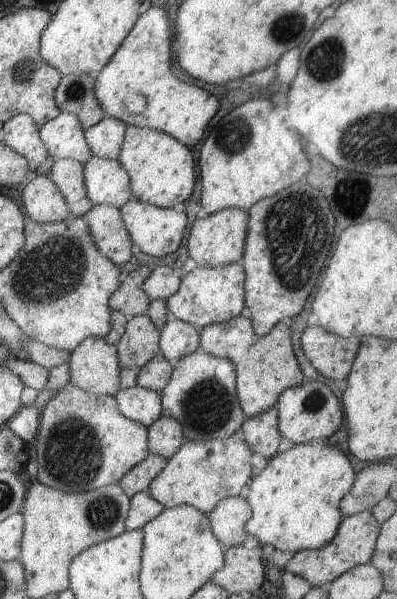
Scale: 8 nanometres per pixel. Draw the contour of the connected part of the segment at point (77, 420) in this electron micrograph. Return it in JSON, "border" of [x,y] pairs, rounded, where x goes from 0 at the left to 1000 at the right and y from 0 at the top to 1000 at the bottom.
{"border":[[[171,638],[139,654],[101,684],[101,711],[86,735],[93,755],[88,798],[111,811],[164,823],[229,820],[297,806],[322,785],[373,761],[370,713],[307,694],[285,661],[222,658]]]}

